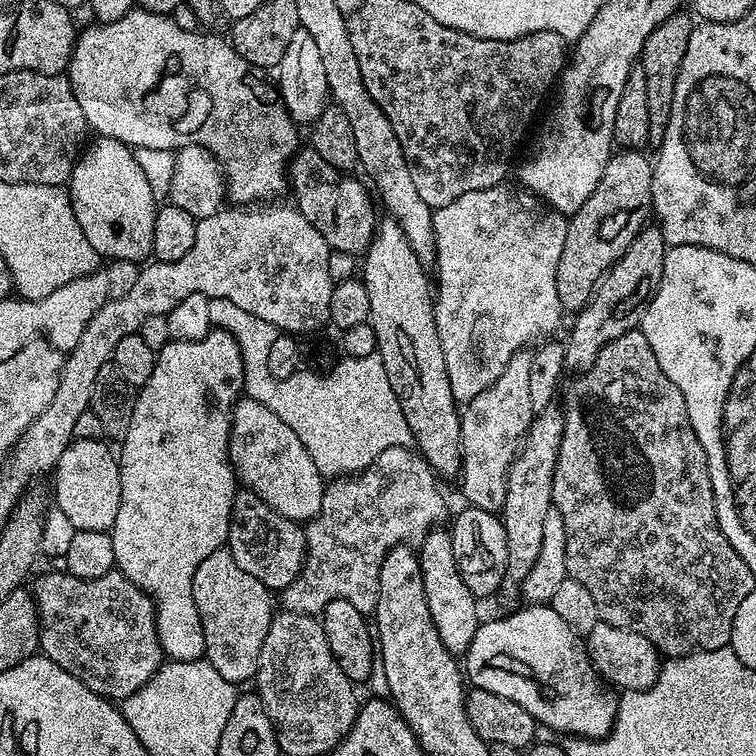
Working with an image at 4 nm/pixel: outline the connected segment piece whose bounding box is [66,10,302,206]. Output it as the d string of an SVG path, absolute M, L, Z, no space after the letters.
M133 10L122 18L110 21L108 24L92 22L92 25L85 32L83 29L76 37L76 45L72 51L72 61L67 66L66 75L70 83L72 83L74 98L78 98L78 106L82 106L82 114L86 118L88 127L93 133L101 136L109 136L118 142L131 146L133 149L148 147L177 150L182 147L188 147L191 144L207 148L209 154L222 169L223 177L226 181L227 199L240 206L248 206L253 202L264 202L269 198L279 197L276 195L283 188L285 191L289 164L302 144L299 134L296 133L298 131L298 125L292 119L292 115L290 115L288 109L284 107L284 102L280 98L279 91L273 85L271 88L260 77L263 75L257 74L252 65L246 63L235 52L231 43L223 35L205 34L200 30L195 32L182 30L182 26L175 24L168 16L159 16L153 12L145 12L143 10Z

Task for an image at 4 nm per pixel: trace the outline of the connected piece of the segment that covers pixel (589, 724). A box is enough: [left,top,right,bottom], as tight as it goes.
[462,603,618,740]

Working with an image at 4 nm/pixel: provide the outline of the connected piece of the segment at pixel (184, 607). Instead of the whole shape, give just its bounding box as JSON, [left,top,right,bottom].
[110,330,244,645]

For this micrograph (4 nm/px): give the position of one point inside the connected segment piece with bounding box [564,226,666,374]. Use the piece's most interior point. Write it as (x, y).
(617, 305)

